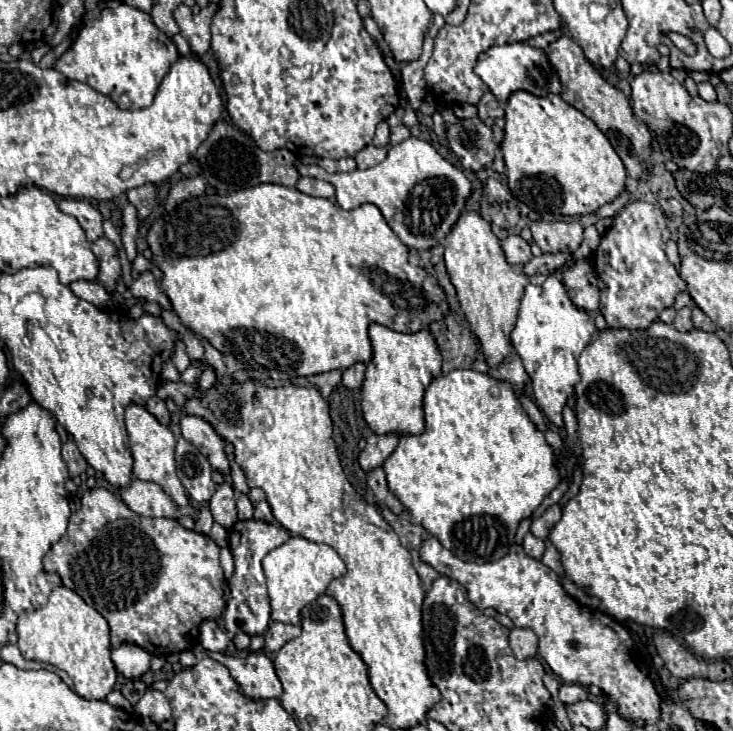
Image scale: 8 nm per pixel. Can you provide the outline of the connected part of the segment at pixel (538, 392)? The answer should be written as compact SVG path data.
M548 276L540 286L528 284L520 302L516 326L512 330L512 344L520 354L528 376L532 378L534 398L546 418L558 428L562 422L562 408L574 394L574 384L580 380L578 356L596 334L594 316L576 308L566 294L564 284L556 276Z

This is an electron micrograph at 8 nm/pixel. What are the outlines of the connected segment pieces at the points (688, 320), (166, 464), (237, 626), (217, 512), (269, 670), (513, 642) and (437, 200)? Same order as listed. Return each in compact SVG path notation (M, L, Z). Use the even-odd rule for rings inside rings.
M688 306L676 312L674 328L676 328L678 332L688 332L688 330L692 330L692 328L694 328L694 324L692 324L692 312L690 312L690 308L688 308Z
M130 404L126 408L126 428L128 428L128 438L130 438L130 452L134 458L132 474L140 480L150 480L156 482L174 502L176 506L184 508L190 504L190 498L176 474L176 460L174 460L174 446L176 438L168 426L162 426L144 406Z
M240 520L240 522L234 524L234 528L228 532L228 536L230 536L230 550L234 554L236 572L234 572L232 580L228 582L230 598L228 598L226 612L224 612L226 630L228 630L230 638L240 630L250 634L250 636L256 636L256 634L266 632L266 628L270 624L270 598L268 598L268 592L266 592L266 578L264 578L264 572L262 572L262 558L270 550L274 550L276 546L284 544L290 538L290 534L282 526L276 528L274 524L268 524L268 522Z
M220 484L216 486L216 494L210 500L210 510L214 520L224 526L226 530L232 528L232 524L238 520L236 518L236 494L230 484Z
M212 652L208 654L220 660L224 666L228 666L232 678L240 684L242 692L248 698L280 698L282 696L282 684L274 672L274 664L264 652L250 652L248 656L226 656L226 654L212 654Z
M514 628L510 632L510 648L518 660L534 658L538 654L538 638L528 628Z
M406 138L396 144L384 162L354 172L336 172L328 174L318 164L304 166L296 164L302 176L312 176L334 184L336 202L344 210L358 208L366 202L380 208L384 220L394 230L394 234L408 246L416 250L430 250L436 244L442 244L448 232L452 232L456 220L464 212L466 200L472 192L472 182L464 178L464 172L442 158L428 142L420 138ZM434 216L434 228L432 228Z

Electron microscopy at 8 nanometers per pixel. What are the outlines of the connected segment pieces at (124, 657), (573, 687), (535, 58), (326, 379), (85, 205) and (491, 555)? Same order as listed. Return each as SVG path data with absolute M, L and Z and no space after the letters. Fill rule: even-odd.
M122 644L120 648L114 648L112 662L116 670L130 680L138 680L150 670L150 654L136 644Z
M562 684L560 686L560 700L564 704L576 704L586 698L588 698L588 692L580 684Z
M512 42L506 46L494 46L488 48L478 56L474 72L480 76L480 80L490 88L490 92L496 96L500 104L506 104L512 92L516 90L526 90L536 96L546 96L546 94L560 94L562 86L558 80L556 70L548 62L548 56L542 50L536 50L528 46L526 42Z
M332 370L332 372L322 372L322 374L316 374L316 376L310 376L308 378L310 384L314 384L324 398L330 396L330 392L334 390L334 386L342 380L342 372L340 370Z
M62 198L58 206L64 214L70 214L78 220L82 230L86 232L88 242L96 242L98 238L104 236L104 232L102 232L102 214L88 200Z
M452 370L446 376L438 376L430 382L430 386L426 388L424 394L424 414L426 414L426 428L422 434L412 436L412 434L402 434L400 442L396 446L396 450L384 460L382 468L386 472L386 480L388 480L388 488L390 492L404 504L404 508L408 508L408 512L412 514L412 518L422 524L432 536L436 536L440 540L440 544L444 548L448 548L452 554L456 554L460 560L466 562L476 562L476 564L484 564L484 562L492 562L492 560L500 560L502 556L508 554L508 548L514 544L514 534L516 528L520 524L522 518L528 518L540 504L542 500L558 486L560 482L560 474L558 468L554 466L554 450L548 446L548 442L544 440L544 434L530 422L530 418L526 416L526 412L522 410L516 394L512 392L510 384L500 382L496 378L492 378L490 374L480 374L476 370Z

